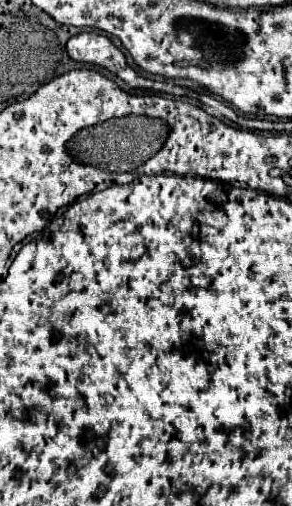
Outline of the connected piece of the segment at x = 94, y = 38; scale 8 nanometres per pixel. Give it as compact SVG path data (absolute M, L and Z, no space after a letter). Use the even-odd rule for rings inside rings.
M96 32L76 34L68 40L66 52L76 62L90 62L90 64L96 64L96 66L102 66L102 68L110 70L112 74L122 78L130 88L152 90L152 92L168 92L168 94L174 94L174 96L190 94L190 90L186 90L178 84L158 82L158 80L150 80L150 78L144 78L144 76L136 74L128 66L124 54L104 34L96 34Z

